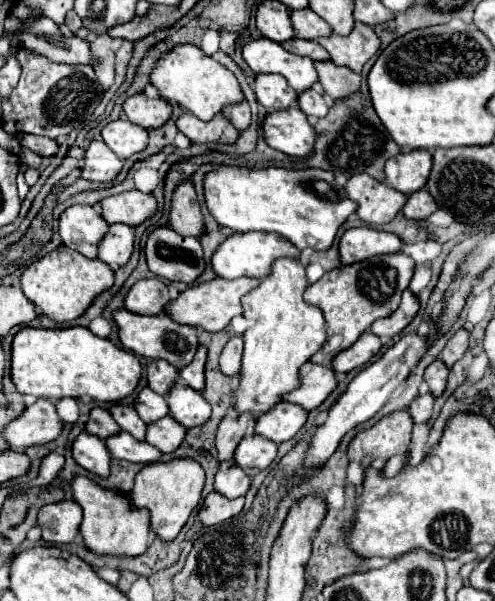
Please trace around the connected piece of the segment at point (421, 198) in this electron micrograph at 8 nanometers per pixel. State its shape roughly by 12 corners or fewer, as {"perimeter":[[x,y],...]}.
{"perimeter":[[422,189],[408,195],[402,213],[408,219],[428,219],[438,209]]}

